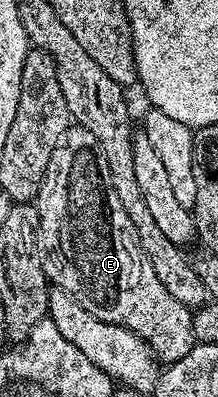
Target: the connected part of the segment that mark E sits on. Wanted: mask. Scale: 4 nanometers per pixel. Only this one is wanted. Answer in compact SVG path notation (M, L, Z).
M78 125L67 128L61 137L59 147L53 149L49 169L41 181L37 196L39 208L39 250L43 256L43 268L48 284L68 291L93 317L121 325L137 337L141 337L153 349L156 359L164 364L175 363L189 353L197 340L193 331L192 308L181 305L181 301L161 285L149 257L139 246L139 234L135 232L117 189L111 184L109 165L105 153L97 145L97 137L89 129Z

